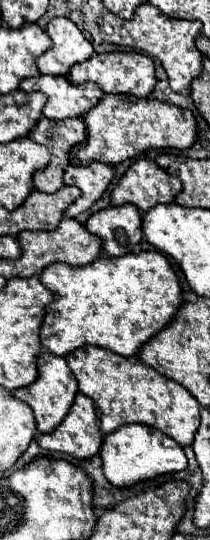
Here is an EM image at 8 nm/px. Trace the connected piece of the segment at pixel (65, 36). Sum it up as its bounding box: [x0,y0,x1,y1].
[37,18,93,76]

